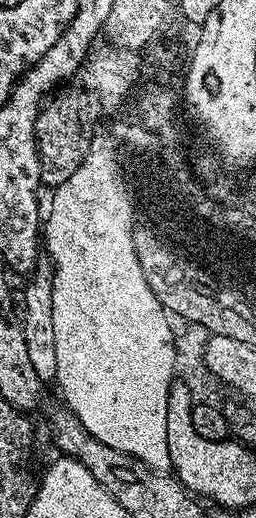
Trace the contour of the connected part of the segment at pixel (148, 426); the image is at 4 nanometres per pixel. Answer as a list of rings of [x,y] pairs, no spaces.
[[[96,148],[87,156],[87,161],[65,184],[54,187],[51,198],[51,211],[46,211],[45,221],[41,230],[44,235],[51,234],[51,255],[49,261],[53,267],[53,340],[57,348],[57,372],[55,382],[59,390],[63,393],[66,409],[71,410],[85,424],[88,432],[101,444],[109,444],[109,448],[117,448],[117,452],[133,456],[139,462],[144,462],[150,470],[155,470],[159,474],[171,474],[171,461],[169,460],[169,440],[165,440],[165,412],[167,411],[167,401],[171,391],[171,383],[175,378],[174,358],[175,341],[171,334],[171,322],[163,305],[153,296],[153,288],[145,280],[145,272],[141,272],[141,264],[137,264],[137,252],[135,251],[135,206],[131,203],[131,194],[127,191],[127,182],[123,179],[123,170],[119,167],[119,162],[115,159],[115,154],[111,150]]]

